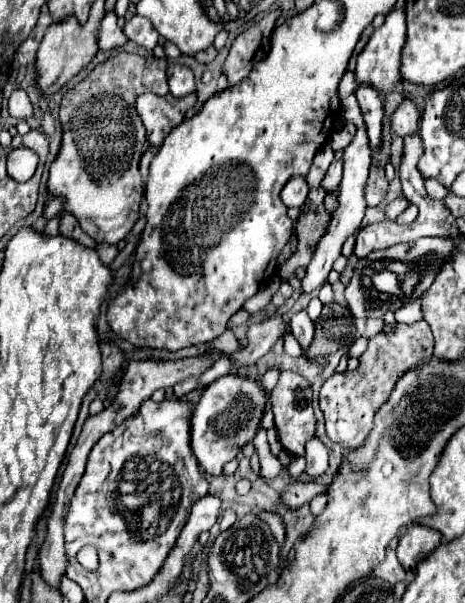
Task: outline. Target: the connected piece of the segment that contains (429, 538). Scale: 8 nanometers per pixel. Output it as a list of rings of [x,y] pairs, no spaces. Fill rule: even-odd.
[[[411,525],[405,535],[399,537],[397,559],[409,577],[415,573],[415,565],[425,559],[435,547],[441,545],[441,535],[435,529],[423,525]]]

